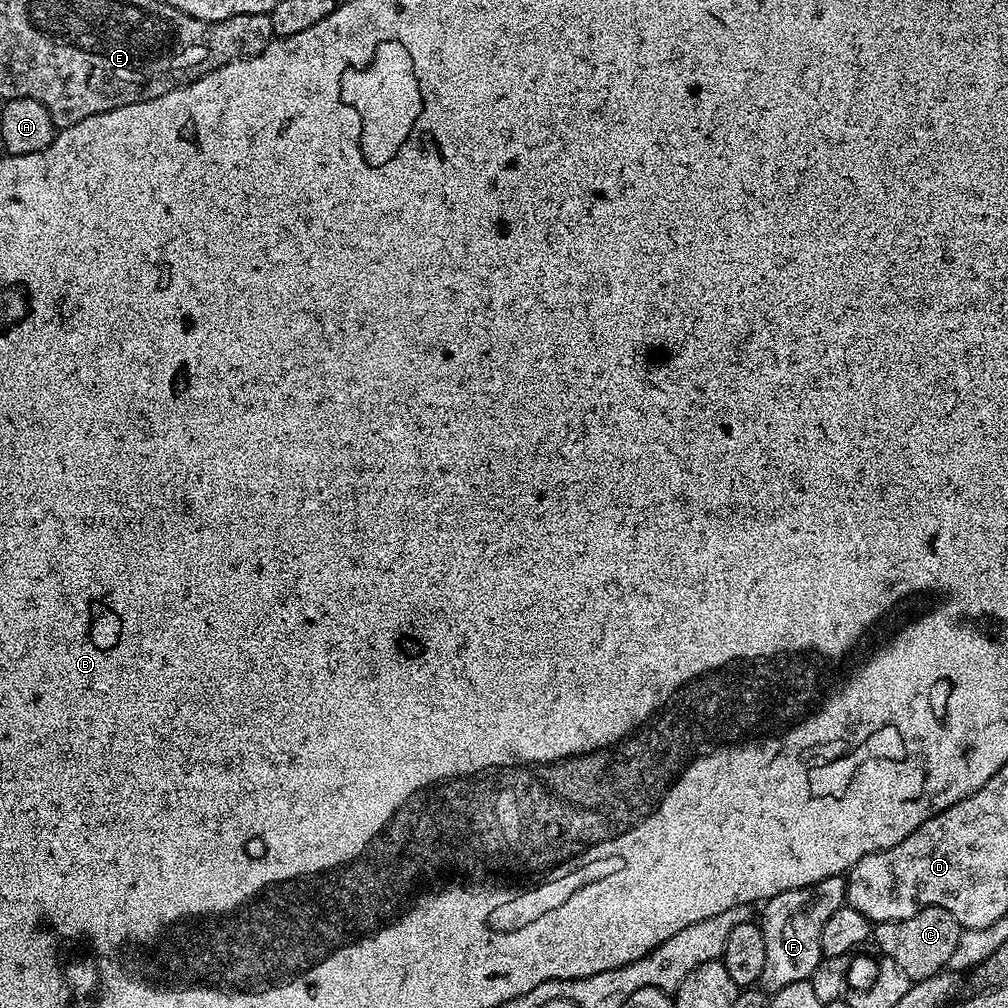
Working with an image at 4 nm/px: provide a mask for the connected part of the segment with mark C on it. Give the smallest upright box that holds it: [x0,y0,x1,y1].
[874,907,961,982]

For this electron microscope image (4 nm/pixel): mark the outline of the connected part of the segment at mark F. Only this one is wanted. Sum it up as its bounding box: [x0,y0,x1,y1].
[760,876,848,994]

